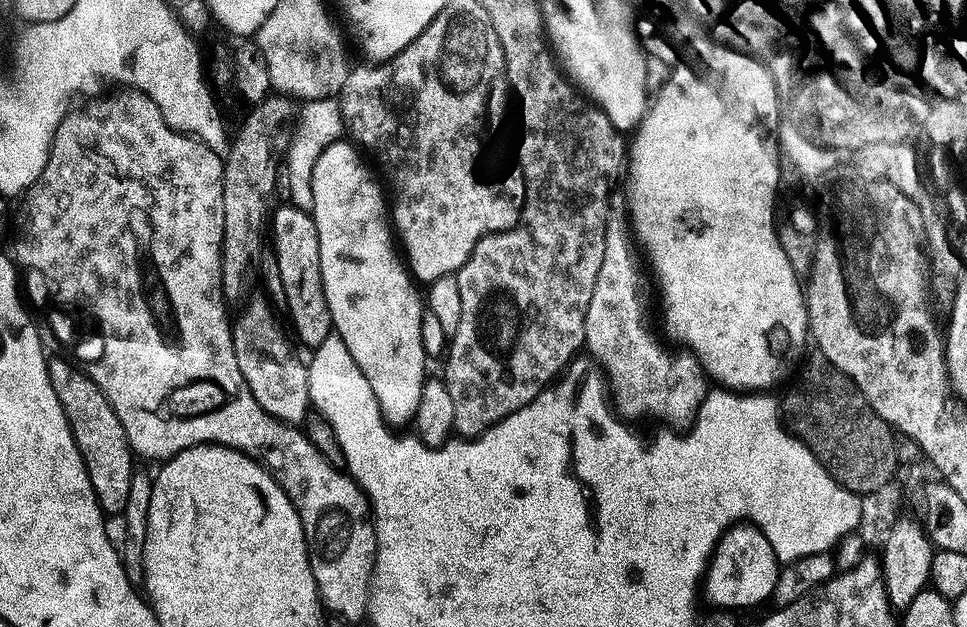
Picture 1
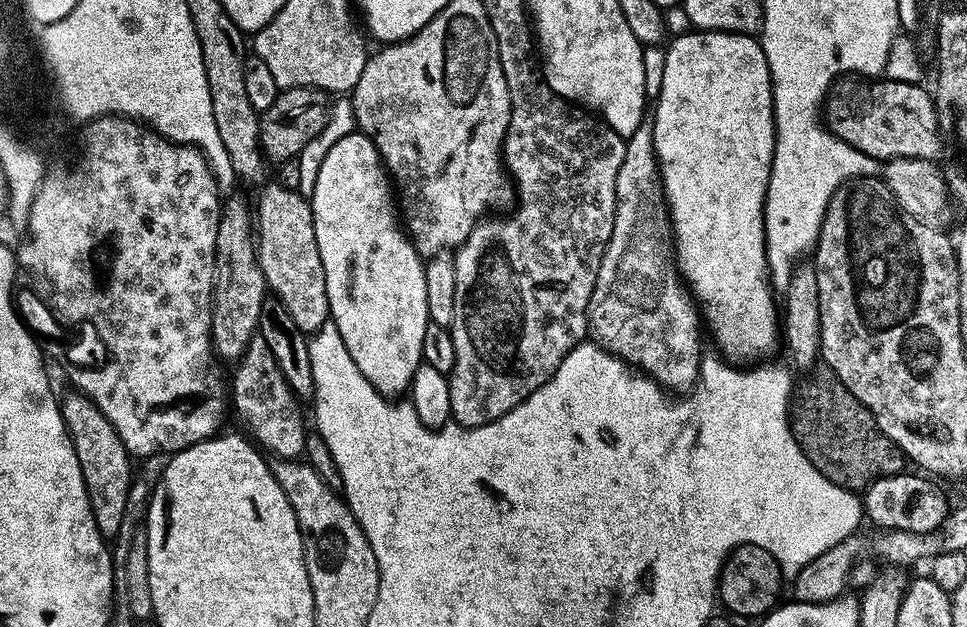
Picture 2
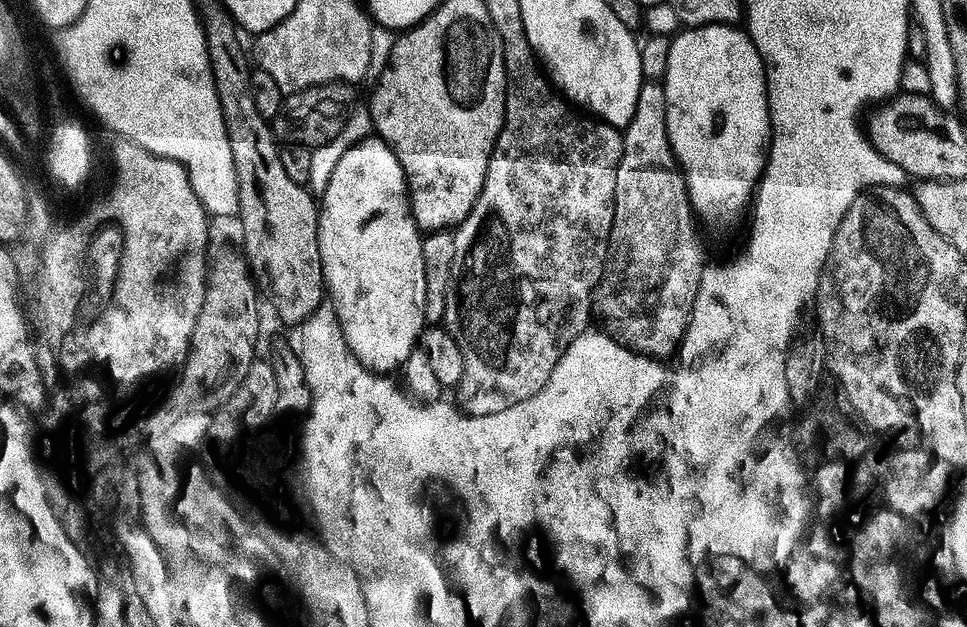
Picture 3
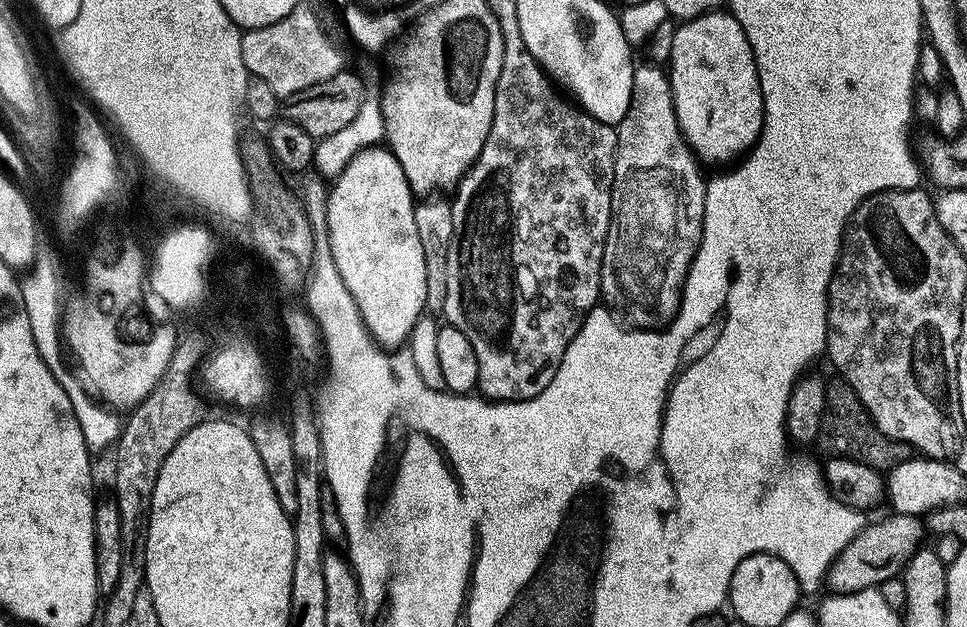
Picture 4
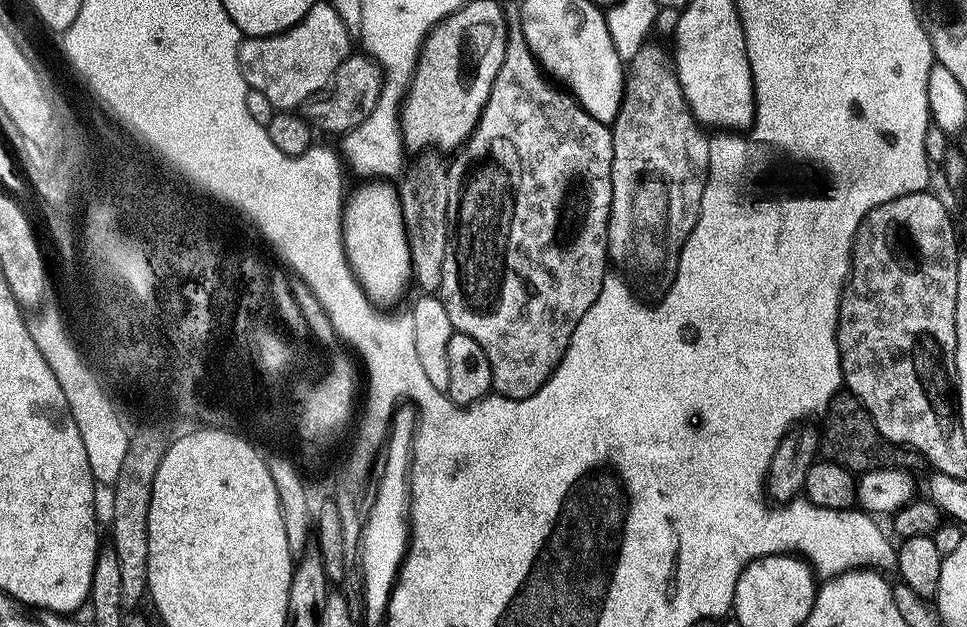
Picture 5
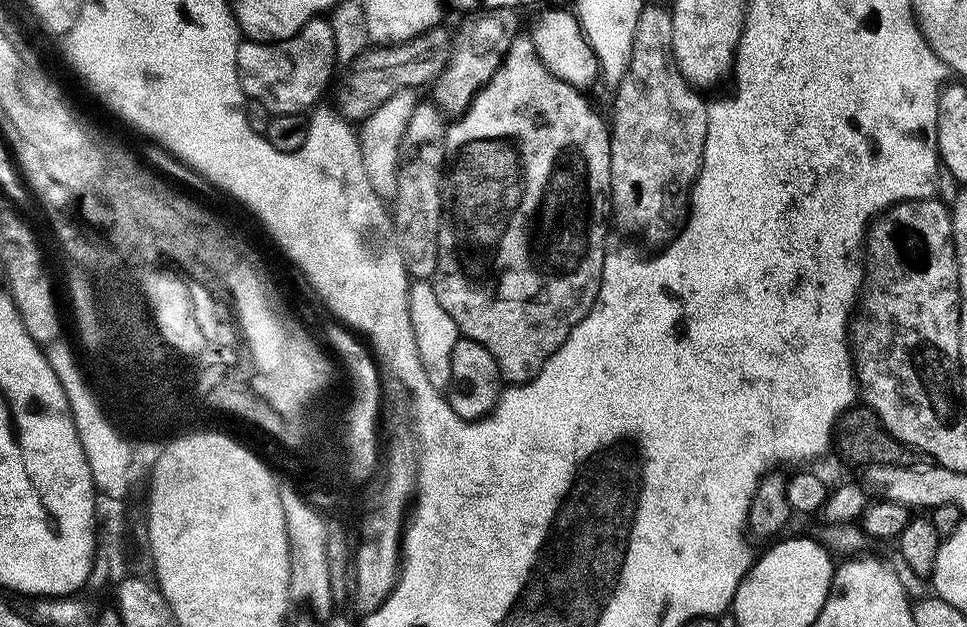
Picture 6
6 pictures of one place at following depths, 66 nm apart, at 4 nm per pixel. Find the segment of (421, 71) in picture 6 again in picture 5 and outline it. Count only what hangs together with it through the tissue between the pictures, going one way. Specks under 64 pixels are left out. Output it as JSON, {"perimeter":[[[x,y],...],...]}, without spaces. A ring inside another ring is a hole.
{"perimeter":[[[353,54],[330,78],[330,82],[321,92],[309,100],[302,109],[302,116],[311,124],[313,129],[329,132],[337,138],[353,132],[378,106],[382,96],[384,71],[372,57],[365,54]]]}

